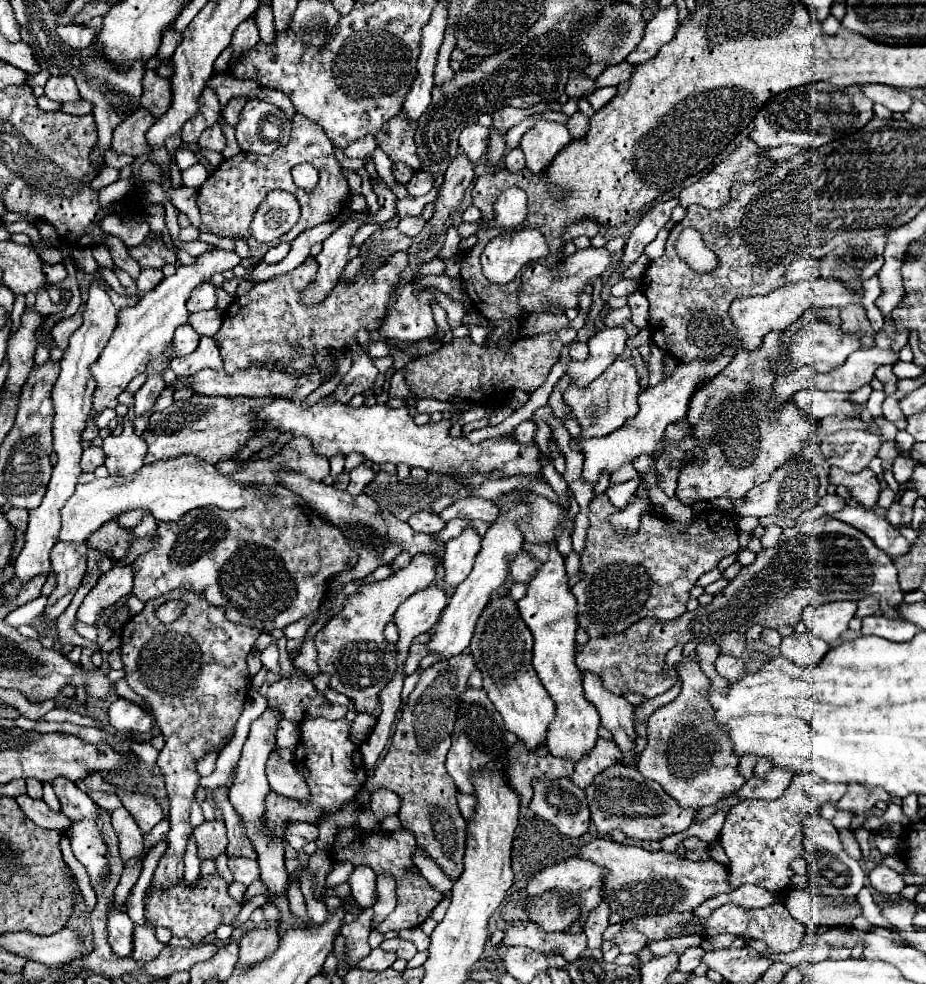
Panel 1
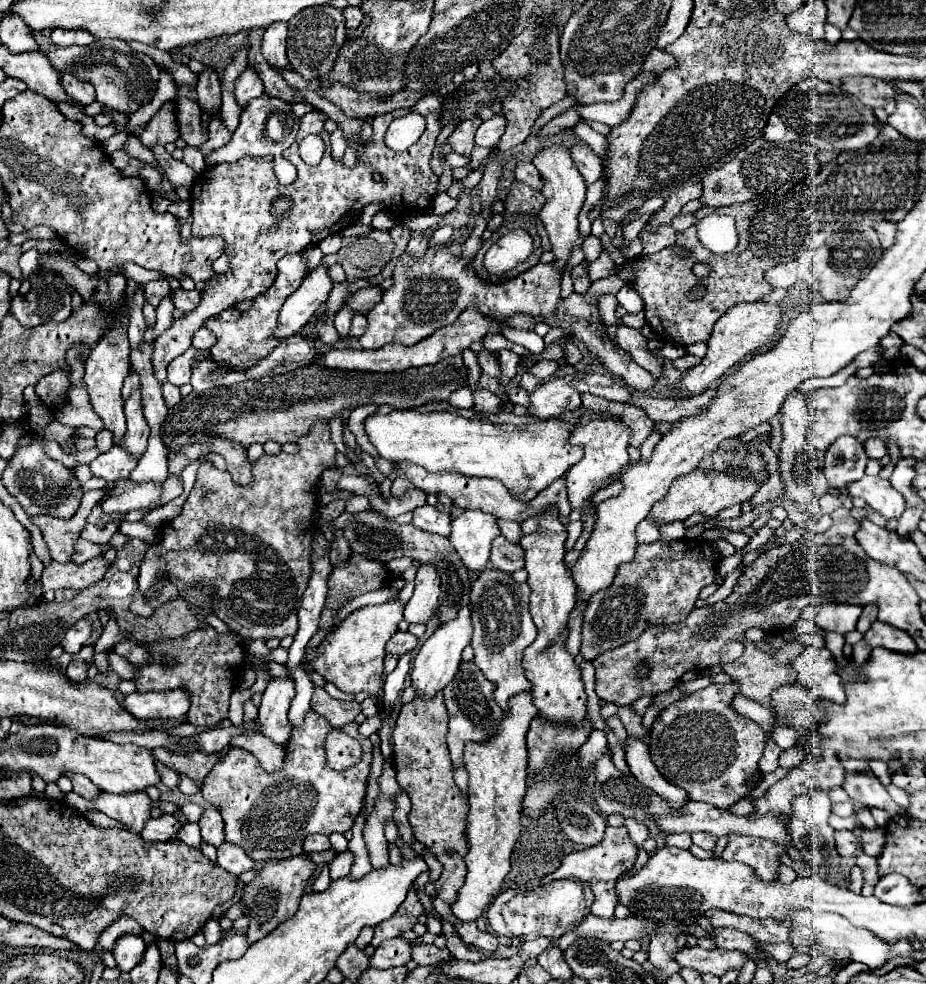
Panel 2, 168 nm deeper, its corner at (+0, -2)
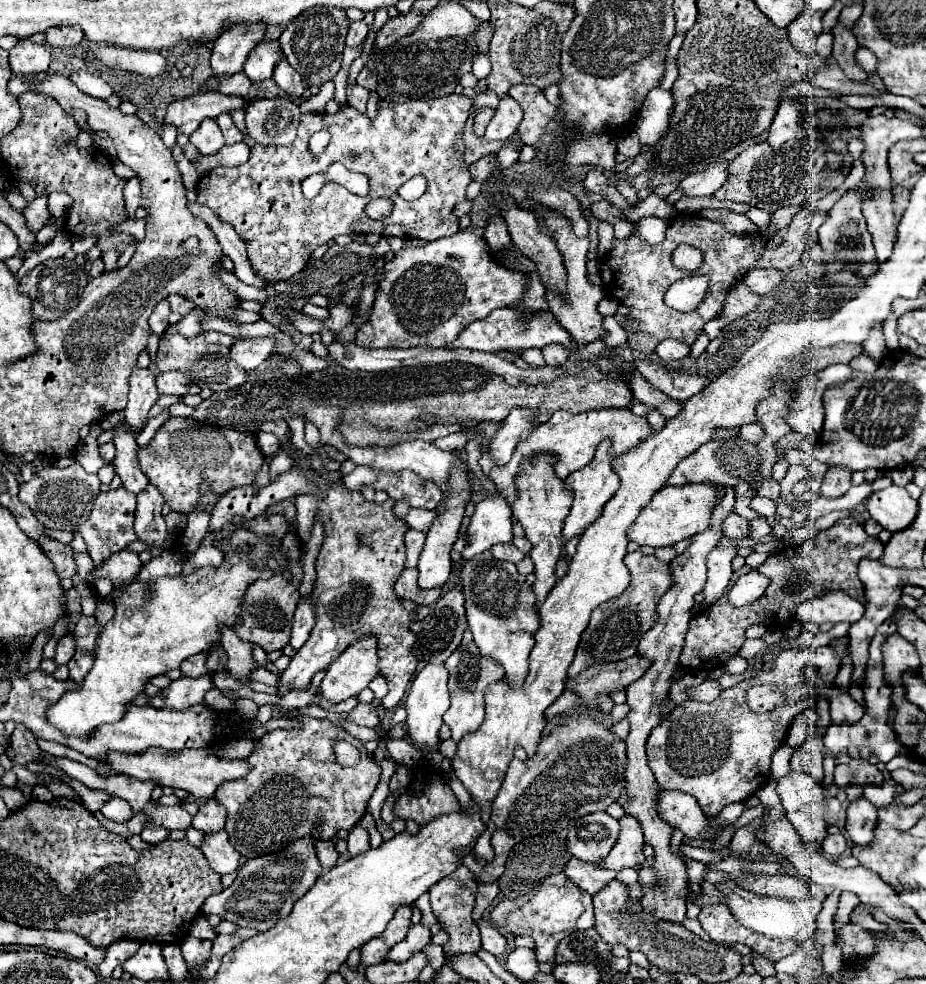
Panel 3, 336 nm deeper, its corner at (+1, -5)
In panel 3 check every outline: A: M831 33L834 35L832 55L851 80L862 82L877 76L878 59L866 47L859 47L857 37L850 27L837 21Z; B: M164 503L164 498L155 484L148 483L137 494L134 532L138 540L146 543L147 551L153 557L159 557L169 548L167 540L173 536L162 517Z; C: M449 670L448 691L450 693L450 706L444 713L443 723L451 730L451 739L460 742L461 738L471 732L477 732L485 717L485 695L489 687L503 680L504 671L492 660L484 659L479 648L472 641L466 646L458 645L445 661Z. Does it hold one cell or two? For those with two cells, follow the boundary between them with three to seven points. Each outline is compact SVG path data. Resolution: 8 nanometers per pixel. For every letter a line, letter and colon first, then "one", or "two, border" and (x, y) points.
A: two, border (859, 47), (854, 52), (853, 58), (868, 77)
B: one
C: one

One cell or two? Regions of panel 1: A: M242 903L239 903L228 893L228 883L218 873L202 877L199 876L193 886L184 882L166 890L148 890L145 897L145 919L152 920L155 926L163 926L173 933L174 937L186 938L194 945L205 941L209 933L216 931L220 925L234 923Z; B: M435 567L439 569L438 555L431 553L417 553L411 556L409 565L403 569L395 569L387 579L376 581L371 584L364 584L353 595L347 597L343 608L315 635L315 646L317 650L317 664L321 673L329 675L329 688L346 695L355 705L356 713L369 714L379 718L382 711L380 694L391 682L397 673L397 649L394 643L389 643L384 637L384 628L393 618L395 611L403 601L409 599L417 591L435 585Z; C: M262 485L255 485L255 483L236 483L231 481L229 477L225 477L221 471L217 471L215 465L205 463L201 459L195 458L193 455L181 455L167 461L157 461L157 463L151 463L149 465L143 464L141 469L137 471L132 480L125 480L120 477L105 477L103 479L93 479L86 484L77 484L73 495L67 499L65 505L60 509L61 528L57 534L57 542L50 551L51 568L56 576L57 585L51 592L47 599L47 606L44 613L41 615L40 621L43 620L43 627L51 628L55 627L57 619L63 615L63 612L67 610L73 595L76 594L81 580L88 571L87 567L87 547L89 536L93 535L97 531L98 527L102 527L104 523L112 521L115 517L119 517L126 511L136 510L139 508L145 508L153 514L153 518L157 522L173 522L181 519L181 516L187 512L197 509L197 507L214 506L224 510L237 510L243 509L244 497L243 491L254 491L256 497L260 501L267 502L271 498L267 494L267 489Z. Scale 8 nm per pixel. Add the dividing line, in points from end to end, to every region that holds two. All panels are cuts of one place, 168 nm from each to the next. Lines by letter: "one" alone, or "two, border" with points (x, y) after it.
A: one
B: one
C: two, border (57, 542), (59, 540), (86, 542)

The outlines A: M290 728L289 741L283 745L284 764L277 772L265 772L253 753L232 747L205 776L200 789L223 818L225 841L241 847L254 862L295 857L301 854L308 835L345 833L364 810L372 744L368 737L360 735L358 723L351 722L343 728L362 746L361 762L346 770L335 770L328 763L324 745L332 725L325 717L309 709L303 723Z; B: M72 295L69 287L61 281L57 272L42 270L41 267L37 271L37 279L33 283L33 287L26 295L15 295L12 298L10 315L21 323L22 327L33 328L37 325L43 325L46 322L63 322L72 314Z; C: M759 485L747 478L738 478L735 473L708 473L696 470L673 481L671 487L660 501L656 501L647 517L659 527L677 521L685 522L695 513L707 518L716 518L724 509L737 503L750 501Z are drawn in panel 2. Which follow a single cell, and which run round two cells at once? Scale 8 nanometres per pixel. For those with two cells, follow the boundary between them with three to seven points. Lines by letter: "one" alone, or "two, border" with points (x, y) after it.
A: one
B: one
C: one

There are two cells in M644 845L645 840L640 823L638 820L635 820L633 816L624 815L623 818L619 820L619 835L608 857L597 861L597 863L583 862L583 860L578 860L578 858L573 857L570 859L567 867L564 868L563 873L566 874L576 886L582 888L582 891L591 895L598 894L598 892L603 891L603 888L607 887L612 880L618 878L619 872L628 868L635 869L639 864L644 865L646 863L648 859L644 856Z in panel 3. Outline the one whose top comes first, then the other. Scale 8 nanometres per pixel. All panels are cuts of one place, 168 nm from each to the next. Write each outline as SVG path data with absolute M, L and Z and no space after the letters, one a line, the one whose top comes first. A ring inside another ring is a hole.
M624 815L619 820L619 835L608 857L594 863L594 866L605 870L619 872L644 865L648 860L644 856L645 840L638 820L633 816Z
M571 858L564 874L582 891L595 895L603 891L612 880L618 878L617 872L605 870L594 866L594 863L583 862L578 858Z

